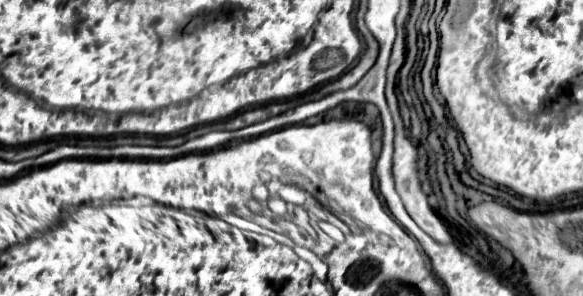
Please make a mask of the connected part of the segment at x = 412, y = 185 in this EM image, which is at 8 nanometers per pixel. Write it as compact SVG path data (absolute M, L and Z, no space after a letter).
M394 152L394 178L396 190L406 206L410 218L438 242L450 242L452 236L430 208L428 198L418 178L418 152Z

